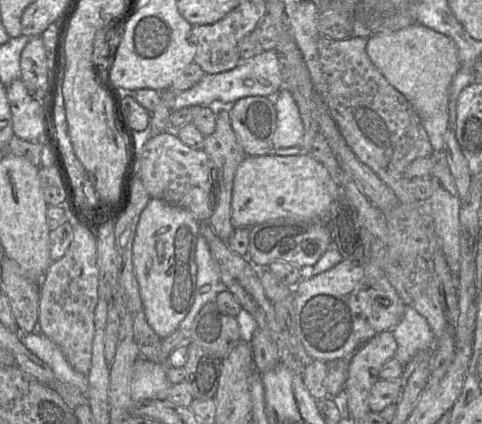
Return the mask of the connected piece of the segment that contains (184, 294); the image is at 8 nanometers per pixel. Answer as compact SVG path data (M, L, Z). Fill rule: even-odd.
M151 198L140 215L132 245L133 270L147 323L160 338L179 328L194 303L198 290L195 247L199 236L199 221L189 211L162 200Z

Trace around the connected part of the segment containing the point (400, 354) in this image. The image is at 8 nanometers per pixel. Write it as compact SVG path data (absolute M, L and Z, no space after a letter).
M410 305L405 306L403 317L392 332L397 342L394 358L403 365L418 350L434 347L435 336L427 319Z

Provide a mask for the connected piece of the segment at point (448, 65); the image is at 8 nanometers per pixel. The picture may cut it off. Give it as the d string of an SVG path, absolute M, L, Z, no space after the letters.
M416 22L397 31L374 33L368 39L366 51L387 81L413 106L433 150L442 150L449 128L450 86L461 66L455 42L448 36Z

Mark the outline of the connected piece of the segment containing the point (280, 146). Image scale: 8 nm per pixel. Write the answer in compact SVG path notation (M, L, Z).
M285 88L280 90L276 100L277 126L273 138L273 155L297 156L305 153L300 147L305 129L299 107L292 93Z

